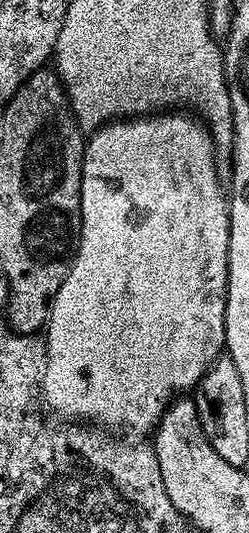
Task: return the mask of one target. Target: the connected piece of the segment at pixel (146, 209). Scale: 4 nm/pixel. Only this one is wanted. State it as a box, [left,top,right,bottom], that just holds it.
[41,110,231,434]

